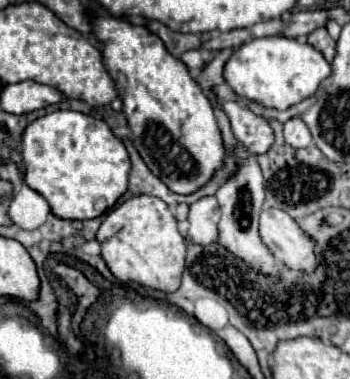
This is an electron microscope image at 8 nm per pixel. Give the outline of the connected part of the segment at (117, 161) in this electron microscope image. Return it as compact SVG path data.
M57 110L53 114L41 116L25 128L21 148L23 148L23 160L27 164L27 174L25 174L27 186L37 190L41 196L45 196L53 214L59 218L65 220L97 218L107 212L105 208L113 208L115 202L127 190L127 176L131 170L129 154L123 142L99 118L73 110Z

